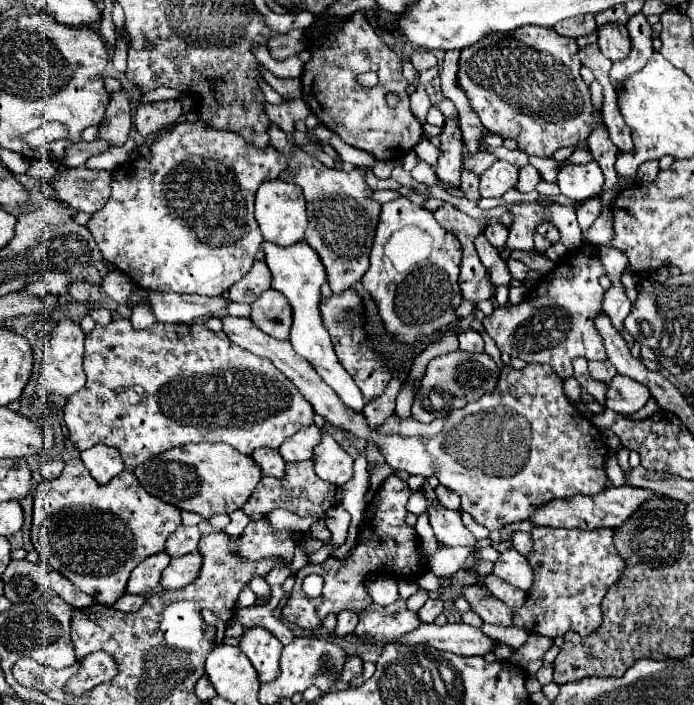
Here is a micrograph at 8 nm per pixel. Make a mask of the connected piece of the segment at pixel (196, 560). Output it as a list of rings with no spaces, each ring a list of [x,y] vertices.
[[[196,550],[192,554],[186,554],[182,558],[172,560],[162,572],[160,588],[164,588],[164,590],[180,590],[180,588],[188,586],[198,576],[200,564],[202,564],[202,558],[200,558],[200,554]]]

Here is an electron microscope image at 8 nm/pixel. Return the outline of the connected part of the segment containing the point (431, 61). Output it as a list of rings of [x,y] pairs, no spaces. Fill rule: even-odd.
[[[416,52],[412,56],[412,66],[416,68],[416,72],[422,72],[422,70],[428,70],[428,68],[436,68],[438,60],[430,52]]]

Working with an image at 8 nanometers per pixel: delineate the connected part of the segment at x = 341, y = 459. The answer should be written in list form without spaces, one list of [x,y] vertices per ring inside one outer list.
[[[328,434],[322,436],[320,446],[314,448],[316,474],[330,484],[346,484],[354,476],[354,460]]]

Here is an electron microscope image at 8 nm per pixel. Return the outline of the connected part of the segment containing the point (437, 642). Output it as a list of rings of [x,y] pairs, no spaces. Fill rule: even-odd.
[[[464,622],[436,626],[436,624],[422,624],[418,630],[408,632],[400,642],[404,644],[428,644],[438,650],[448,650],[462,656],[484,656],[494,652],[498,642],[486,636],[480,628],[472,628]]]

